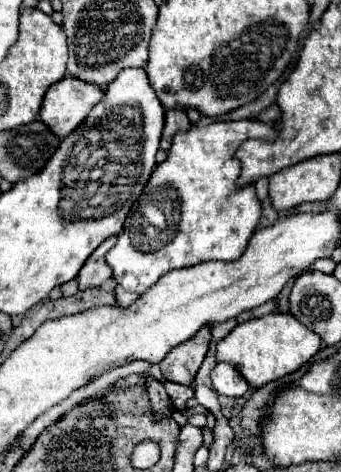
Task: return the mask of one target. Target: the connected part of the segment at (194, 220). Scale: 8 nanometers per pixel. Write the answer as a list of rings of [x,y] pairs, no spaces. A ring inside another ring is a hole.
[[[228,120],[212,122],[204,128],[192,126],[174,136],[168,158],[156,166],[146,190],[134,202],[116,246],[106,254],[120,308],[128,308],[150,284],[170,270],[208,260],[232,262],[244,254],[262,214],[254,186],[236,186],[240,166],[234,160],[234,152],[250,138],[274,140],[276,124]]]

